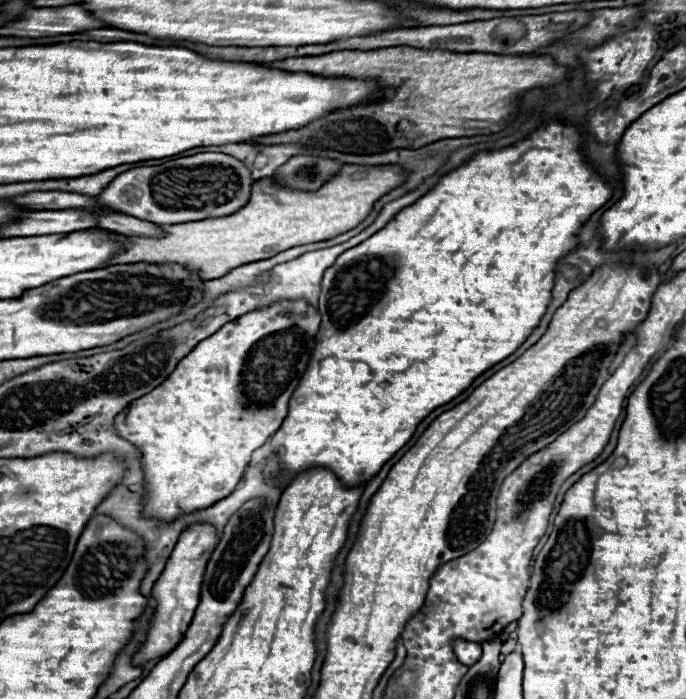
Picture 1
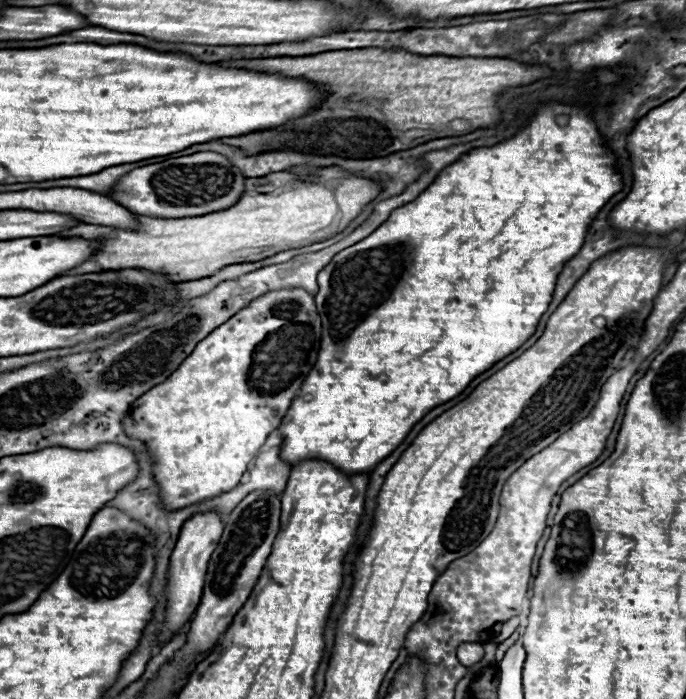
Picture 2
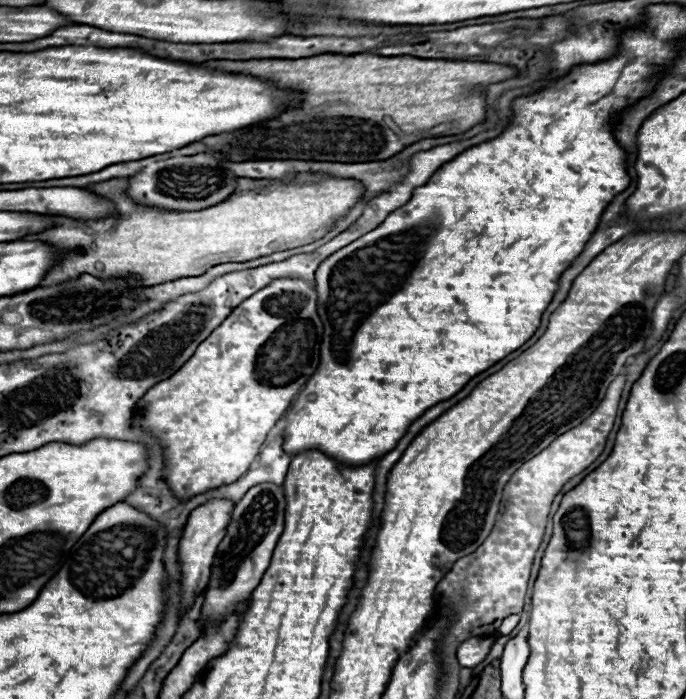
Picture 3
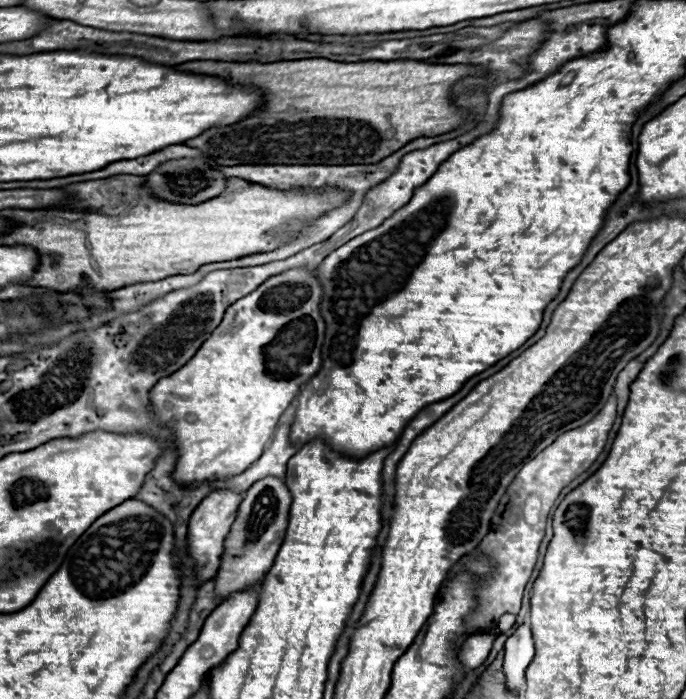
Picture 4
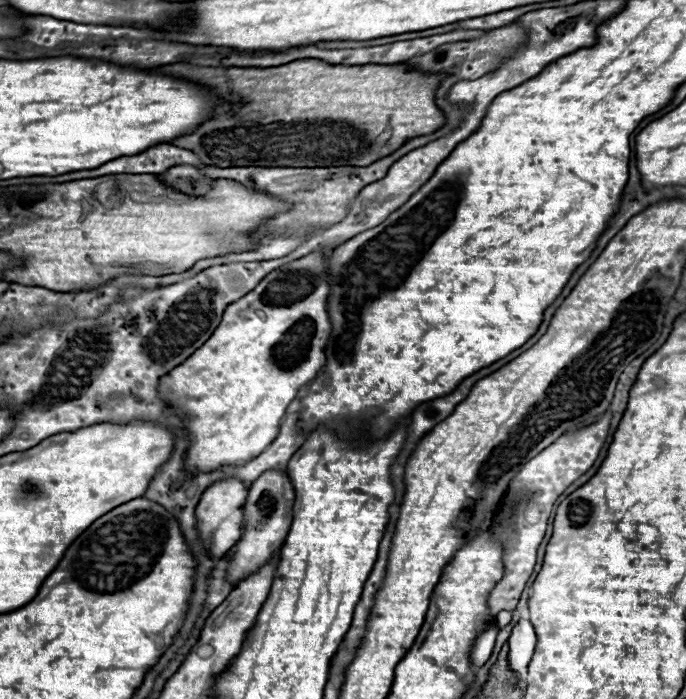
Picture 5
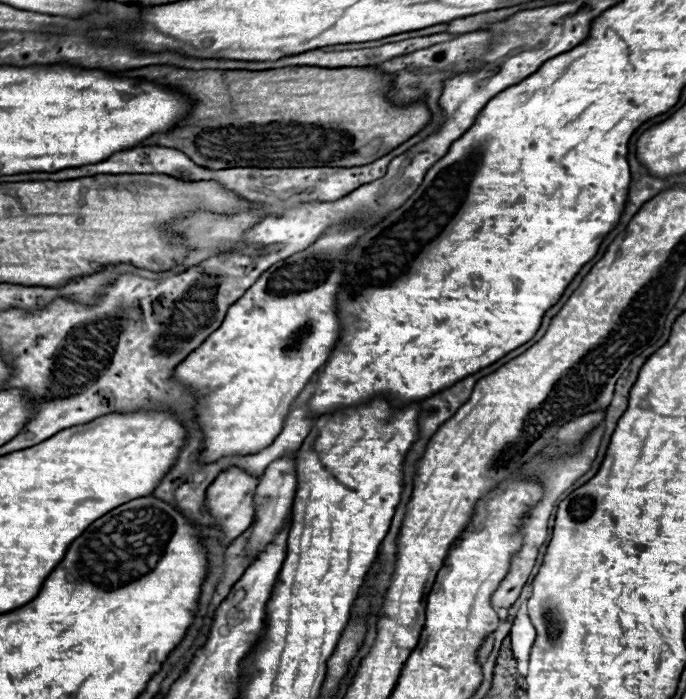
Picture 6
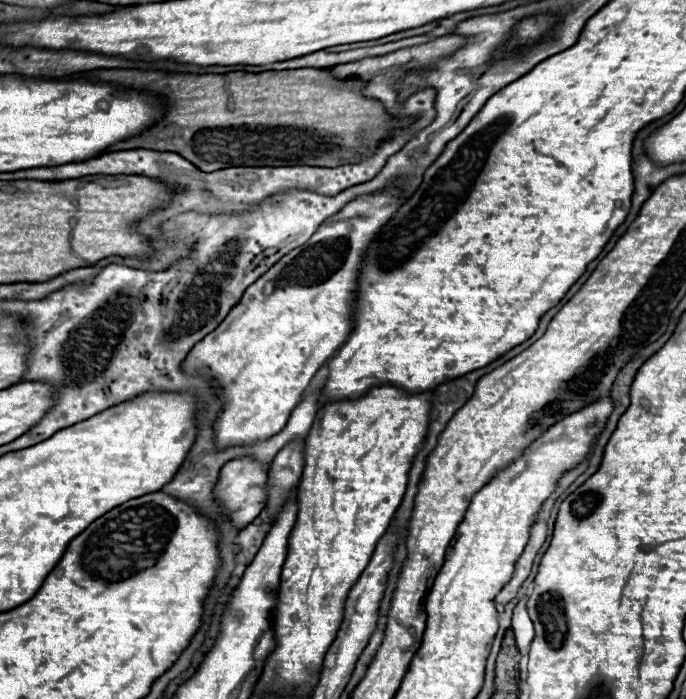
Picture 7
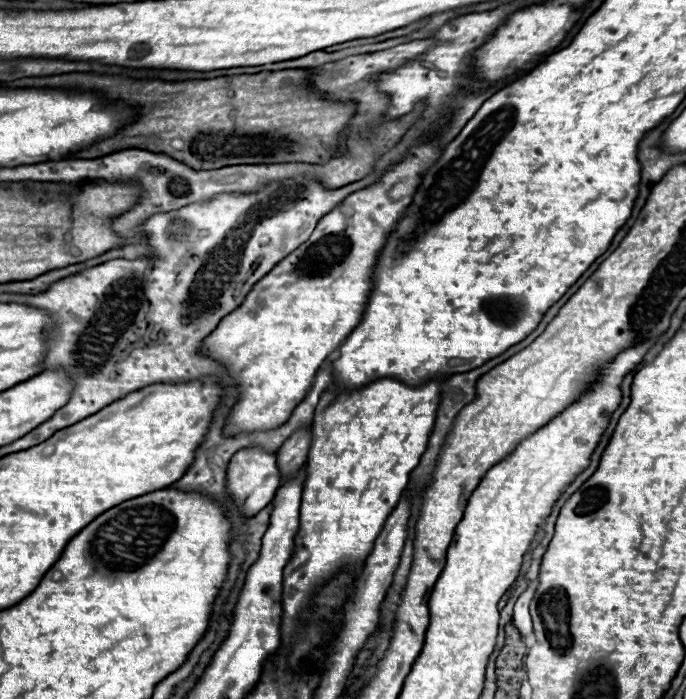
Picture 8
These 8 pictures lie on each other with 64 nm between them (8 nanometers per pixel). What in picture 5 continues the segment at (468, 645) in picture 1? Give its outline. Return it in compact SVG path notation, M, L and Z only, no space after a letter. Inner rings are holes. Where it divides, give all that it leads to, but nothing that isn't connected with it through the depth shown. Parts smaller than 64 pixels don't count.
M490 628L490 630L486 630L484 634L478 636L478 640L476 640L476 644L474 644L472 652L470 652L470 660L472 660L474 666L480 668L490 658L496 637L497 631L494 628Z

